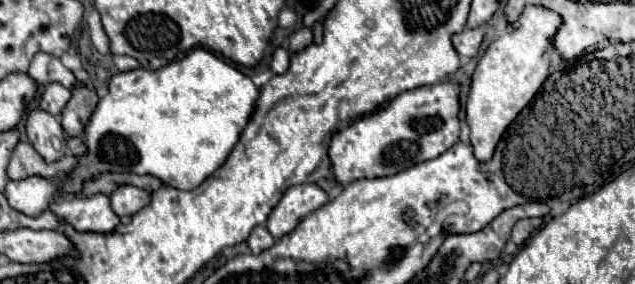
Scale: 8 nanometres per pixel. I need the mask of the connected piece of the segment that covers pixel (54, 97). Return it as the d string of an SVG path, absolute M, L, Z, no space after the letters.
M54 83L54 85L48 85L48 87L46 87L46 91L44 91L44 95L42 95L40 107L42 107L44 111L48 111L50 115L60 117L60 115L62 115L62 109L66 107L66 101L70 101L70 97L72 97L72 91L70 91L70 89Z

